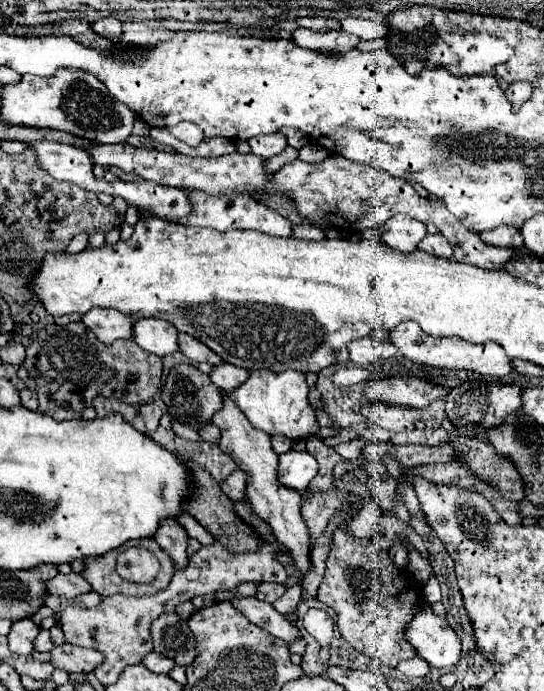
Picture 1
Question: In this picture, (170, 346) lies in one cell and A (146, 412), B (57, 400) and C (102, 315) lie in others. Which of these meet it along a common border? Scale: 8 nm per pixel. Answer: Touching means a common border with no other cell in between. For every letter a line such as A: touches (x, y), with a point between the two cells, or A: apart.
A: apart
B: touches (145, 349)
C: touches (132, 329)

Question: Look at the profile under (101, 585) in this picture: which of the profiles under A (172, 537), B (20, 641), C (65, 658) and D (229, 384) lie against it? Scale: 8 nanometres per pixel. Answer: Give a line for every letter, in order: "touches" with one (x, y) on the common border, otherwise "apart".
A: touches (167, 552)
B: apart
C: apart
D: apart

